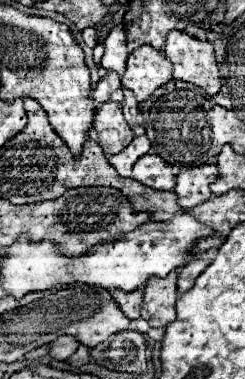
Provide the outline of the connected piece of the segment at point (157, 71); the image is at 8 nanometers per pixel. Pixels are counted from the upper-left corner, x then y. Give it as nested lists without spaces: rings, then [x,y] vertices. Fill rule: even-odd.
[[[145,44],[129,54],[121,84],[135,94],[137,102],[143,102],[153,94],[155,88],[165,86],[171,80],[171,72],[173,64],[169,64],[165,54]]]

